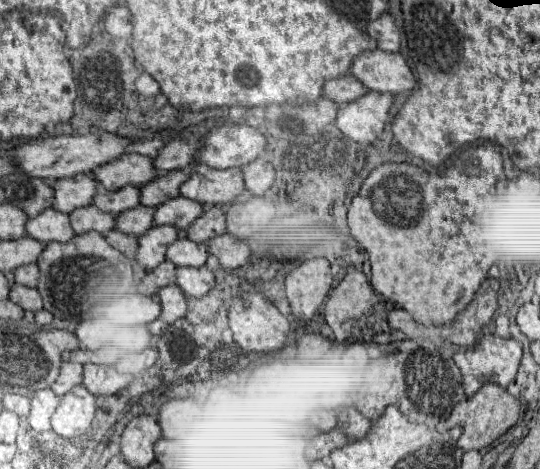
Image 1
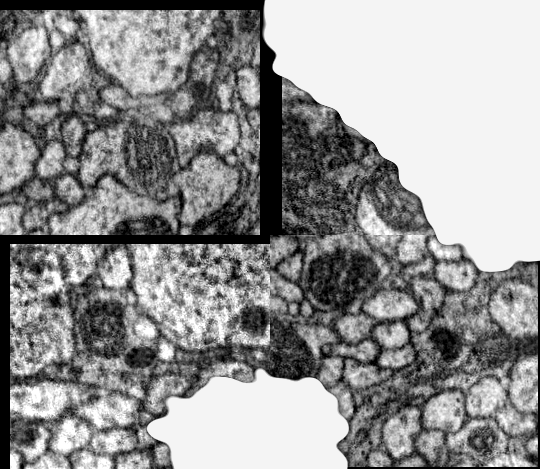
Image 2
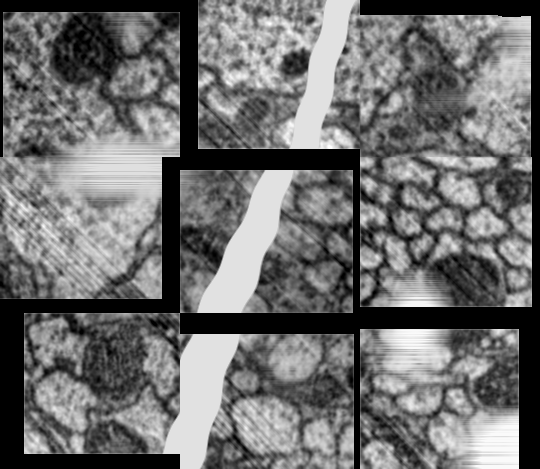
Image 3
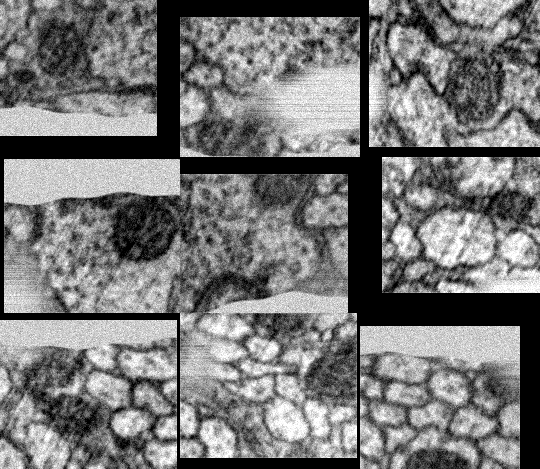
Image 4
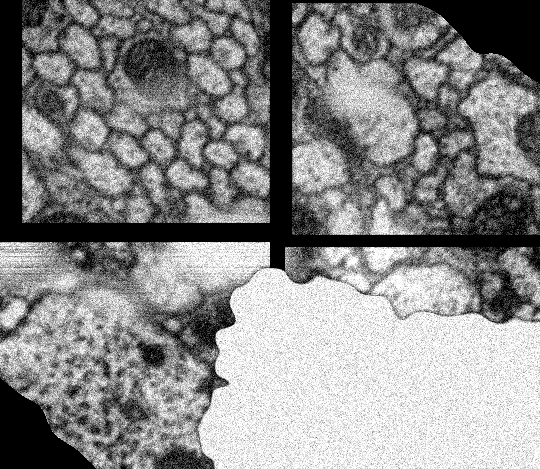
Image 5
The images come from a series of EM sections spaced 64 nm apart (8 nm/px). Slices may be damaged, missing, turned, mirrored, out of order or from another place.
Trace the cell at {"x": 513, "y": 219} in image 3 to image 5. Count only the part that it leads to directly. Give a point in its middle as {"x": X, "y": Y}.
{"x": 53, "y": 68}

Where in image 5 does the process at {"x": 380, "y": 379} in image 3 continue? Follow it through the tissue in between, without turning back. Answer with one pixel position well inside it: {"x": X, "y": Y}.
{"x": 242, "y": 31}

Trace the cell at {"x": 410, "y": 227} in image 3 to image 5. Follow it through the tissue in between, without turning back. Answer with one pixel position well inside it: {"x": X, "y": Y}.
{"x": 161, "y": 147}

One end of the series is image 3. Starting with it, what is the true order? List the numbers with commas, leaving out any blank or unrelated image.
3, 1, 4, 2, 5

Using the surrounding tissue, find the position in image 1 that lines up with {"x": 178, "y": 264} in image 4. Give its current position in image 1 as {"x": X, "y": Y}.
{"x": 362, "y": 233}

